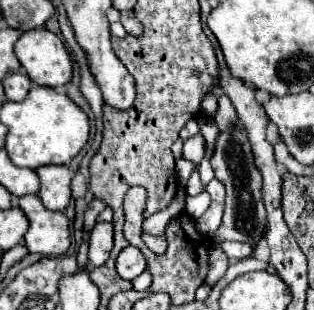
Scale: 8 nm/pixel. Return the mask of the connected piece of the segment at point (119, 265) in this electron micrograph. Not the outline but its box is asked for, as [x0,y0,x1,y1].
[116,245,148,281]

